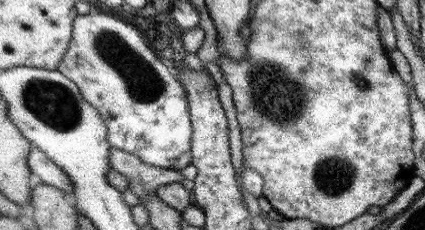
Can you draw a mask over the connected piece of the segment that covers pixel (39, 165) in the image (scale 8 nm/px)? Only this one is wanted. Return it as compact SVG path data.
M36 147L30 148L27 156L28 170L40 178L42 184L54 186L56 190L71 196L72 183L68 176Z

